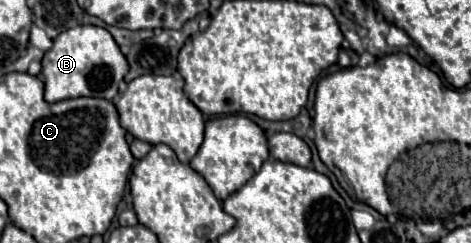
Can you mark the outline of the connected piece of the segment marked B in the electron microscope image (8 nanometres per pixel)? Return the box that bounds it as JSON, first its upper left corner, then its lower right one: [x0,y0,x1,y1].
[41,26,129,104]

